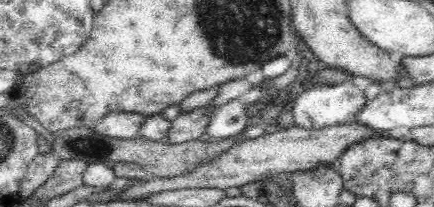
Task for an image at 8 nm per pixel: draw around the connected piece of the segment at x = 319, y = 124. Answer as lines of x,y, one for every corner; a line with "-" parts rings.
344,80
339,84
314,84
296,97
291,105
294,125
304,129
322,129
335,125
355,123
355,117
368,103
365,94
352,80

